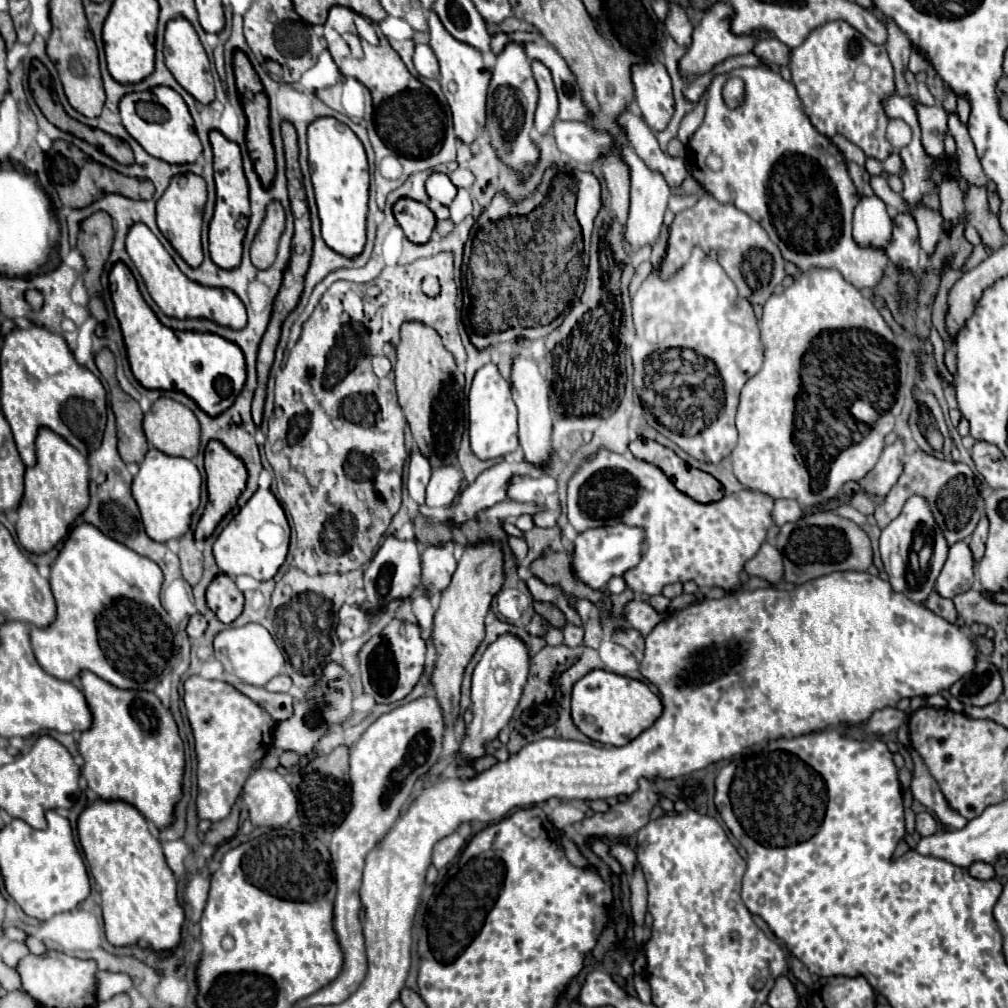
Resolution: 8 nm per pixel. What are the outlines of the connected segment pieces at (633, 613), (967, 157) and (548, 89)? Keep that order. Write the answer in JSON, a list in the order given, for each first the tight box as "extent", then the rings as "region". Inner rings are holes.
[{"extent":[623,599,665,635],"region":[[[631,599],[625,605],[625,613],[623,613],[623,619],[631,627],[641,631],[643,635],[647,635],[653,629],[653,625],[663,621],[663,617],[665,617],[665,613],[657,613],[649,603],[645,603],[641,599]]]},{"extent":[949,113,987,187],"region":[[[951,113],[949,115],[949,133],[955,137],[957,141],[957,157],[959,157],[959,171],[963,175],[963,181],[967,185],[975,185],[975,187],[987,187],[987,175],[983,171],[983,165],[975,153],[973,141],[967,133],[967,127],[959,123],[957,115]]]},{"extent":[533,61,557,133],"region":[[[533,61],[533,75],[539,87],[539,105],[535,111],[535,129],[539,133],[547,133],[557,119],[557,93],[551,79],[551,73],[539,61]]]}]

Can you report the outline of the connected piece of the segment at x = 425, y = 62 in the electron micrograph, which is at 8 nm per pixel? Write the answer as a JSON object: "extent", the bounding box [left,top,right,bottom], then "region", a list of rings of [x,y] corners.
{"extent":[413,45,439,79],"region":[[[417,45],[415,55],[413,55],[415,69],[421,77],[427,79],[439,79],[439,69],[437,69],[437,57],[429,45]]]}

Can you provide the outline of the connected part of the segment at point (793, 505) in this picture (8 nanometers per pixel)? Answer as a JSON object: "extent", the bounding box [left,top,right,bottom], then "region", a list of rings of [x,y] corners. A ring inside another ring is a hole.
{"extent":[773,499,803,527],"region":[[[781,499],[781,501],[775,501],[775,509],[773,509],[773,521],[781,527],[785,523],[791,523],[791,521],[797,521],[801,519],[803,511],[799,507],[797,501],[793,499]]]}

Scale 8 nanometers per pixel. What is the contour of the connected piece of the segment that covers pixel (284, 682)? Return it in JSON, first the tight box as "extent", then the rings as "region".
{"extent":[265,675,291,691],"region":[[[277,675],[265,685],[267,691],[289,691],[289,687],[291,687],[291,679],[287,675]]]}

